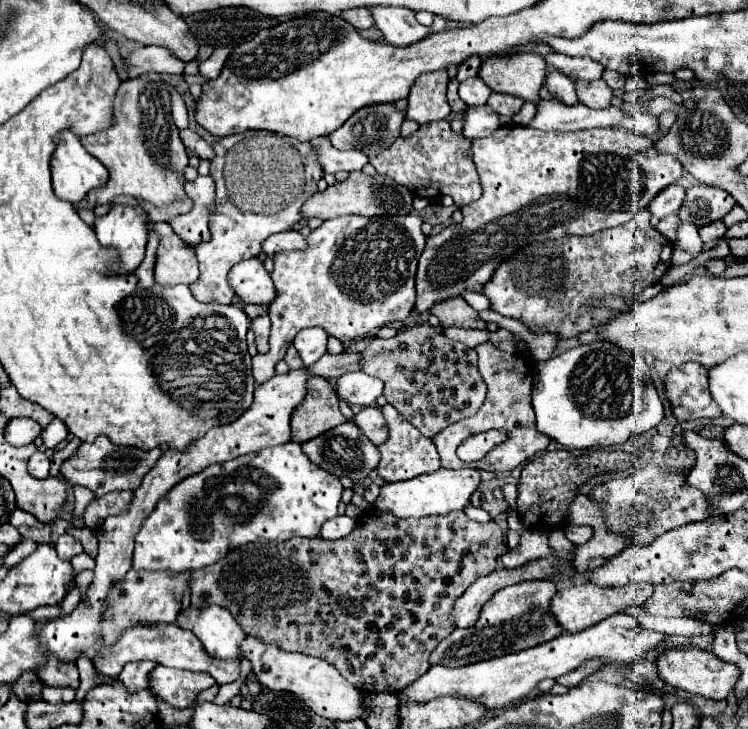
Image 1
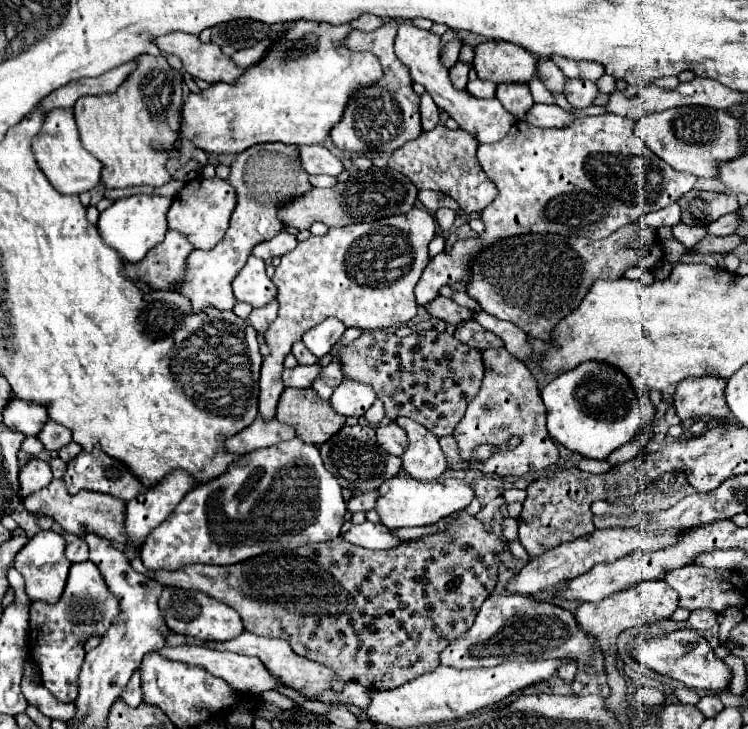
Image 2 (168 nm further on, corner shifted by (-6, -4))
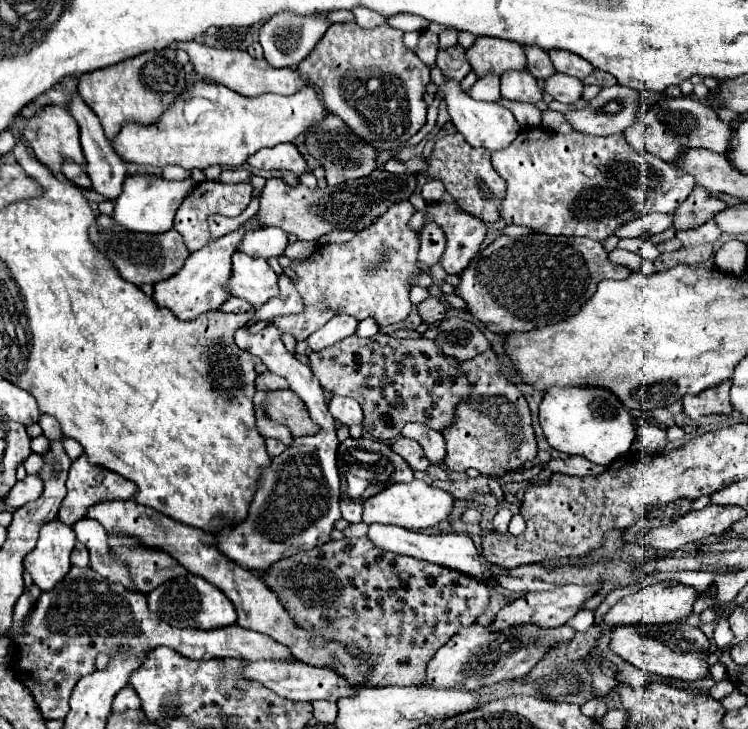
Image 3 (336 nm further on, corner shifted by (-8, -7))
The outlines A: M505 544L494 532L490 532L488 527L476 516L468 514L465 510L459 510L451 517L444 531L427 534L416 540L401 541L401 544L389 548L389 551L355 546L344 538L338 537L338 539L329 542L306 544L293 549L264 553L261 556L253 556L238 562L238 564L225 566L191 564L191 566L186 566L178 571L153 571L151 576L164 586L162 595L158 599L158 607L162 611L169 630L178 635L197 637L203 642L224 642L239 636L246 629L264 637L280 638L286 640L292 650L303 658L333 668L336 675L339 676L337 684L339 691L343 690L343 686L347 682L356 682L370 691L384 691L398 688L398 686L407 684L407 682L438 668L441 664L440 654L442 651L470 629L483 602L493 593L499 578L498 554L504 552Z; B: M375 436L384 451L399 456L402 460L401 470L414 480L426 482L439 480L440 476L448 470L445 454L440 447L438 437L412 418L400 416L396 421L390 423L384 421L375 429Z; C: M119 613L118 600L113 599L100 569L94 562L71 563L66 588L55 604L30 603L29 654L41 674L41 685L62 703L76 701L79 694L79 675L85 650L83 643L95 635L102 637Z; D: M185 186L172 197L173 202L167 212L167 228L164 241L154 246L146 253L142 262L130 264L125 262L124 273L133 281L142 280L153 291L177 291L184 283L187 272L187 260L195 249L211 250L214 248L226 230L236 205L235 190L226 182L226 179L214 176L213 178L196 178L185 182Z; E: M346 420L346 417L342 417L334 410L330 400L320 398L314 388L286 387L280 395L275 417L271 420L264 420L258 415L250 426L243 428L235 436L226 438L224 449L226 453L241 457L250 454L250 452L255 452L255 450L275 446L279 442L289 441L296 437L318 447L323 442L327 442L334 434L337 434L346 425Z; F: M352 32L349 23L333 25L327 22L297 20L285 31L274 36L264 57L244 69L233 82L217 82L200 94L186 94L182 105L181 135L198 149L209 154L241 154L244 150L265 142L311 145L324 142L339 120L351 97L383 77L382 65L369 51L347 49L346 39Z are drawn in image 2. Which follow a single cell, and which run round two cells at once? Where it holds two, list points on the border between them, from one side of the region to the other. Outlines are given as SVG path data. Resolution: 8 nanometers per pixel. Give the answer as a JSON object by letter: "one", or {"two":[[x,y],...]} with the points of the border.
{"A":{"two":[[164,587],[172,585],[201,591],[223,601],[237,613],[241,624],[245,628]]},"B":{"two":[[396,421],[405,432],[407,441],[399,456]]},"C":"one","D":{"two":[[169,229],[180,231],[194,249]]},"E":{"two":[[275,417],[285,421],[297,436]]},"F":"one"}

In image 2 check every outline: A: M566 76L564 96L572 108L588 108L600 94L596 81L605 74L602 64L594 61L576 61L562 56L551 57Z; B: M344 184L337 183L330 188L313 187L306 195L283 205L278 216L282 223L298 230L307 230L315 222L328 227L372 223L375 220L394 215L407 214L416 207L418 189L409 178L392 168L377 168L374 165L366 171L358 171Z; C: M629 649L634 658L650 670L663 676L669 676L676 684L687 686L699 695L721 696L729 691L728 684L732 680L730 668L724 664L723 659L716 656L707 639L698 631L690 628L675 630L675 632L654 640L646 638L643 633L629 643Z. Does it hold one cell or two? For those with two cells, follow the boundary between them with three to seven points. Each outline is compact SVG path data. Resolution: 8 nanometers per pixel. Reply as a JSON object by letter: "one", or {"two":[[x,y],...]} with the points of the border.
{"A":{"two":[[567,79],[582,77],[595,82]]},"B":"one","C":"one"}

